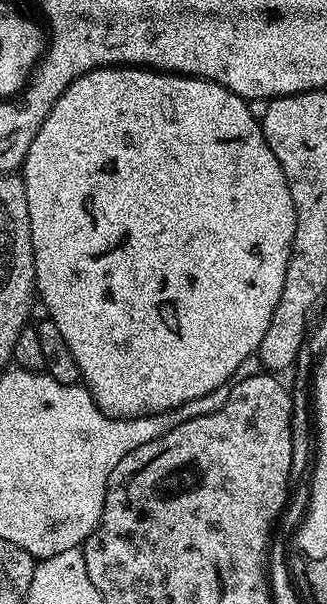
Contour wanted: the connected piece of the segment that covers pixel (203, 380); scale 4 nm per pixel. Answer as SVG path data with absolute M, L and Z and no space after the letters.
M119 65L90 70L71 82L52 112L48 112L40 132L36 132L36 140L28 148L20 177L28 196L37 297L46 305L49 321L60 328L60 336L64 336L64 344L68 344L68 352L72 352L78 365L81 381L104 413L112 418L144 418L147 414L175 410L188 404L188 400L200 400L200 396L227 385L237 375L240 364L257 355L268 324L272 324L272 312L276 312L284 292L298 221L284 172L274 150L268 148L261 121L250 110L247 99L209 78Z

